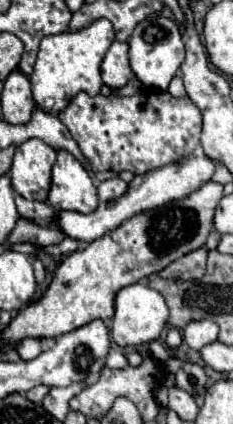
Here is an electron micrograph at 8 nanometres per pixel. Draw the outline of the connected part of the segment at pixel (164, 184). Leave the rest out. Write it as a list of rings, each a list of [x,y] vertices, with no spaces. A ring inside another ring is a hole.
[[[207,156],[181,158],[177,162],[171,162],[171,164],[163,166],[163,168],[157,168],[157,170],[145,172],[141,176],[135,176],[129,182],[129,188],[121,198],[115,198],[115,200],[109,200],[109,202],[99,202],[97,210],[93,210],[89,214],[65,212],[65,210],[59,212],[59,216],[57,216],[59,226],[67,236],[83,240],[83,242],[91,242],[91,240],[101,238],[103,234],[119,228],[125,220],[137,216],[137,214],[143,214],[147,210],[153,210],[157,206],[163,206],[167,202],[173,202],[173,200],[179,200],[179,198],[185,198],[185,196],[193,194],[195,190],[199,190],[203,184],[207,184],[211,180],[211,176],[215,174],[215,166],[217,166],[217,162],[207,158]]]

